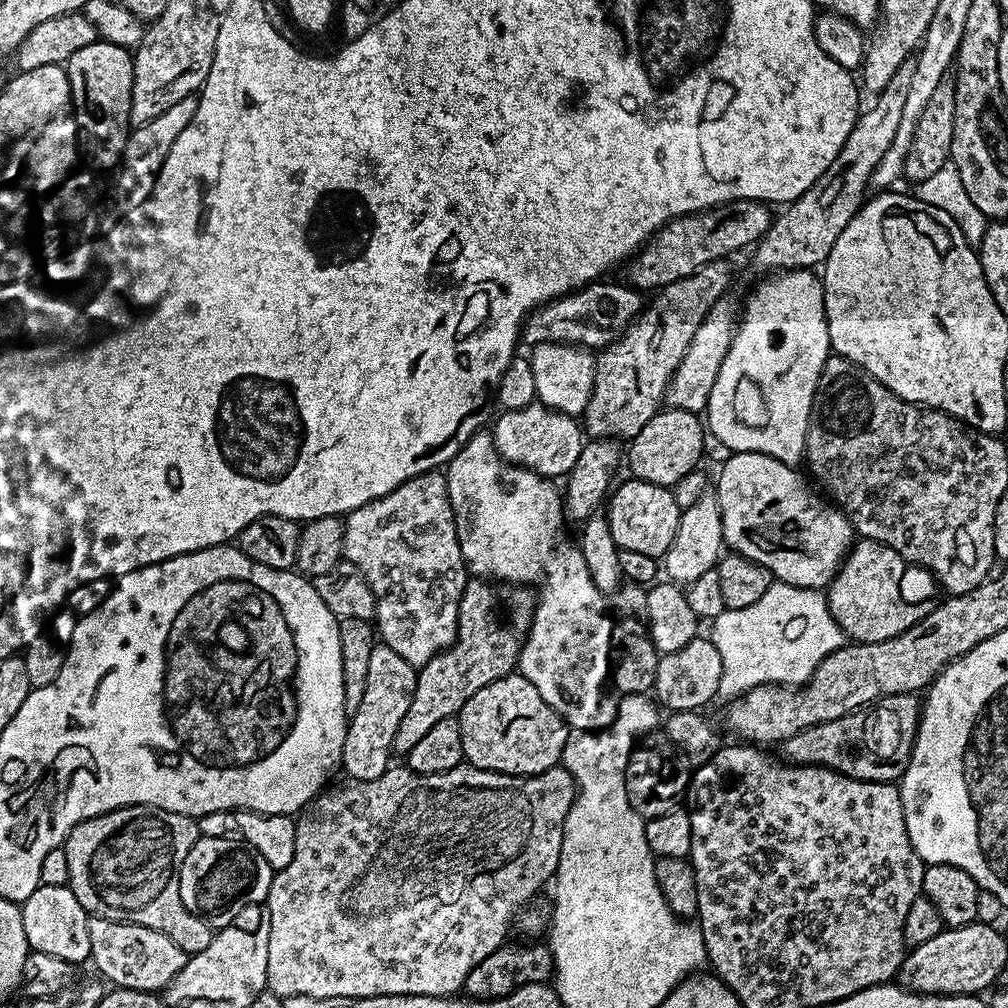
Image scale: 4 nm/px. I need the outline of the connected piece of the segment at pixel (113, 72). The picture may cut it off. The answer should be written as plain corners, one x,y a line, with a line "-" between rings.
97,39
96,43
82,46
82,50
76,51
66,65
78,140
83,155
85,152
97,164
97,169
115,169
124,158
128,134
133,127
130,114
134,86
133,59
133,53
129,49

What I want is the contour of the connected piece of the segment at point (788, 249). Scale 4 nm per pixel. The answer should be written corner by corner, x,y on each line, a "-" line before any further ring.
909,58
906,62
902,62
902,66
898,66
894,78
890,78
890,82
886,82
886,90
882,90
882,94
878,94
878,102
874,102
874,106
863,109
857,116
856,122
850,130
850,138
846,138
842,150
838,150
838,158
834,158
834,162
830,162
830,166
822,174
822,178
818,178
818,182
814,182
814,186
810,186
810,190
806,190
806,194
802,194
797,200
793,200
791,204
787,205
781,211
784,213
780,217
777,215
771,221
764,236
754,245
756,253
753,254
752,260
756,263
758,271
764,272
763,274
779,274
793,272
799,268
812,270
823,265
827,260
834,242
838,242
838,234
842,234
842,230
846,230
846,222
850,222
850,218
854,218
854,214
860,209
862,199
866,194
864,191
869,191
872,175
878,162
882,162
886,150
890,150
890,142
894,142
894,134
898,134
898,126
902,123
902,109
906,106
910,82
914,79
915,65
915,59

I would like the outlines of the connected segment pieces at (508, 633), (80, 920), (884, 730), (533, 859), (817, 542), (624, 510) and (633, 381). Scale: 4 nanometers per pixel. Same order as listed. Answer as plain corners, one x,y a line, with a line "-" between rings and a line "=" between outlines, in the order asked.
483,578
469,579
468,585
464,587
464,593
458,606
458,630
456,641
450,648
438,653
430,662
426,662
423,668
416,674
416,689
414,698
410,698
410,710
406,710
406,718
398,726
398,734
394,734
392,743
393,753
400,758
407,757
410,750
414,750
415,744
427,734
427,732
442,718
450,718
459,713
460,708
482,686
490,686
503,676
513,675
520,663
520,651
524,640
528,637
528,631
532,625
532,619
536,613
536,602
538,596
531,587
507,582
493,582
=
40,884
30,898
22,901
22,926
26,926
29,949
54,954
54,958
62,958
73,966
80,966
83,960
87,961
90,957
89,919
89,912
67,886
=
911,692
883,696
881,700
875,700
865,708
859,708
857,712
810,726
782,741
783,759
789,764
820,764
823,768
841,772
843,776
849,776
855,780
873,780
883,784
899,781
912,757
916,731
920,725
922,704
919,699
916,699
917,697
=
407,766
389,767
378,778
373,780
348,780
337,788
329,787
321,791
320,795
299,813
296,820
296,833
294,834
294,858
290,858
290,866
279,869
273,875
272,885
268,891
266,901
266,911
270,914
270,951
266,957
266,978
268,979
267,991
273,992
281,998
285,996
309,996
310,998
354,998
355,996
450,996
459,993
463,989
464,981
468,979
470,970
482,962
494,950
498,950
509,939
508,927
513,927
518,913
529,903
528,900
536,891
540,884
544,884
553,879
556,875
556,867
560,861
560,851
562,850
562,838
564,837
564,823
568,817
568,811
572,809
572,804
576,801
576,779
567,772
564,767
557,766
546,770
537,776
507,776
501,772
483,772
480,768
471,766
461,766
443,772
442,774
430,774
429,776
419,776
412,772
=
734,452
725,464
719,465
720,477
716,480
714,491
722,510
724,543
747,560
773,570
784,568
782,580
785,584
824,590
836,577
836,571
854,543
852,524
835,503
827,499
816,500
812,493
813,485
808,485
796,471
795,467
778,462
778,458
757,452
=
628,478
625,484
618,484
606,500
609,533
613,535
617,547
663,558
666,550
670,550
670,542
674,542
674,534
678,534
678,522
682,511
678,502
674,502
671,488
663,488
635,478
=
727,259
714,260
689,277
670,282
651,297
653,300
650,300
644,311
613,344
599,349
596,356
594,390
582,417
583,431
589,437
617,442
631,441
632,437
638,434
638,430
642,430
642,426
646,426
646,422
650,422
650,418
654,418
654,414
661,411
667,384
693,341
698,326
702,325
710,306
714,306
714,302
718,302
718,298
729,291
728,275
731,274
732,268
728,263

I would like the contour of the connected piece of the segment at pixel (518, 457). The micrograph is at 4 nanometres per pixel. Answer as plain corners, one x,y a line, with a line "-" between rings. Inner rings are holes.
539,402
522,410
501,411
499,415
496,425
491,425
490,431
492,440
496,443
496,453
503,460
549,478
564,478
571,473
574,462
578,462
578,454
582,454
586,443
585,433
573,417
555,412

